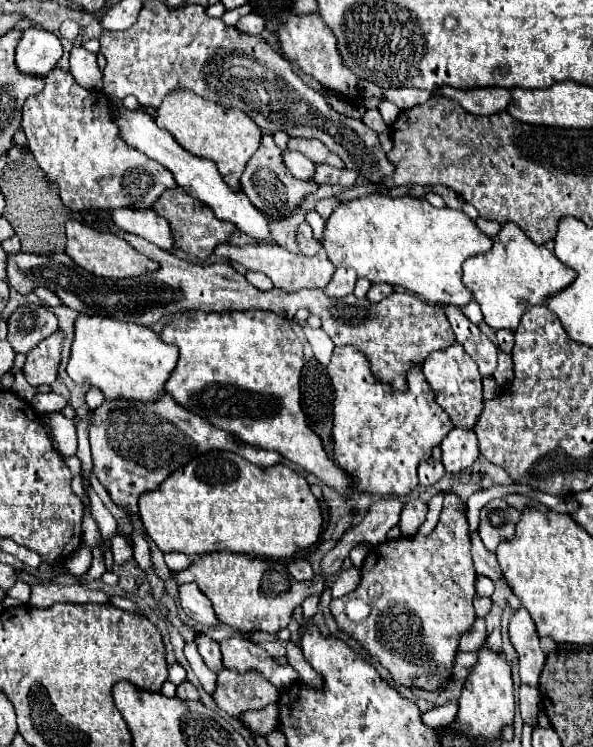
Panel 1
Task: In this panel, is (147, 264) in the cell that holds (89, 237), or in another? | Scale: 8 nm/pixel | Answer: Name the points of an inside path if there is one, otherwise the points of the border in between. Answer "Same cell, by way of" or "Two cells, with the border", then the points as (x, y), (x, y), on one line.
Same cell, by way of (119, 252)

